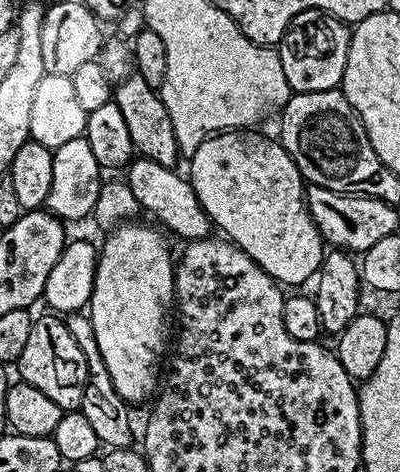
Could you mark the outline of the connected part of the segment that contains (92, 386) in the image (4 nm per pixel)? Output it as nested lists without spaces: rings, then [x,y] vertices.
[[[79,311],[69,314],[65,318],[68,331],[72,331],[72,339],[76,339],[80,351],[84,351],[84,359],[88,367],[86,386],[82,396],[82,408],[80,412],[84,419],[96,430],[96,439],[103,446],[111,449],[131,448],[134,437],[134,429],[130,426],[131,406],[116,391],[112,379],[108,375],[108,367],[104,367],[104,359],[100,355],[100,347],[96,347],[96,331],[92,331],[92,323],[85,312]]]

